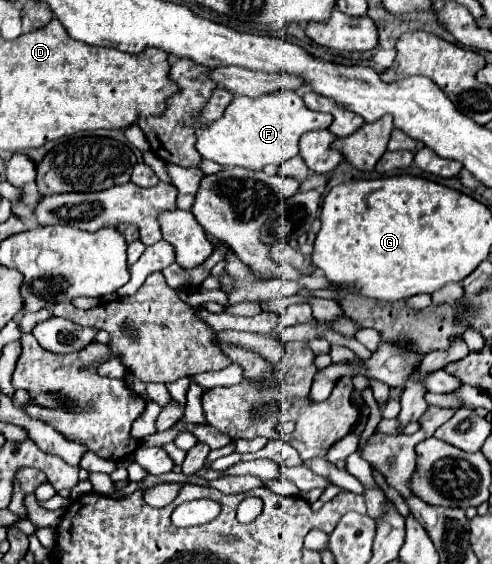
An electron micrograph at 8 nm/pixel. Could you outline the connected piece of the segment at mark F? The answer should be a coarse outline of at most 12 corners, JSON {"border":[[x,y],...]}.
{"border":[[292,90],[234,96],[196,130],[196,150],[222,166],[262,170],[298,154],[332,114]]}

